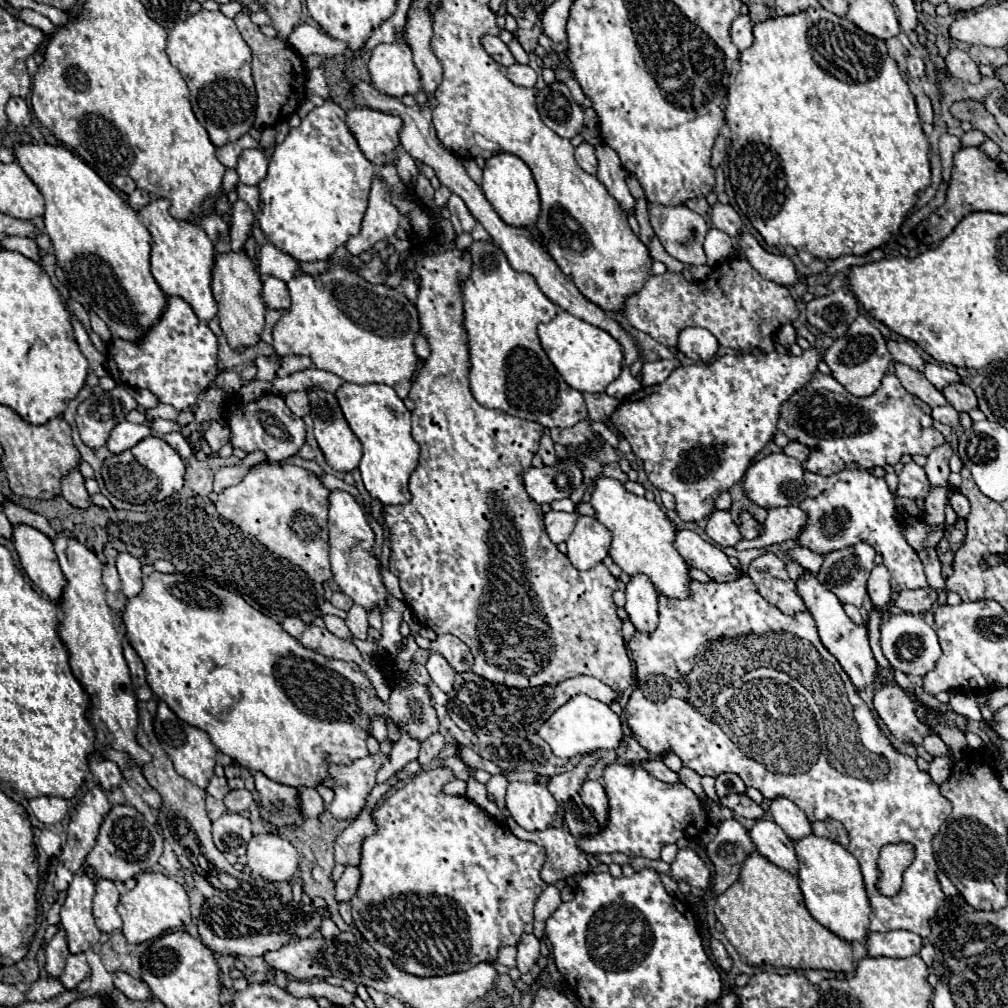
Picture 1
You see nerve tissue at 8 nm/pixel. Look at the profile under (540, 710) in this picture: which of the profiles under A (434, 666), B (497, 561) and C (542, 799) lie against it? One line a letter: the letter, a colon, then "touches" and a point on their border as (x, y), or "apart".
A: touches (453, 683)
B: touches (547, 684)
C: apart

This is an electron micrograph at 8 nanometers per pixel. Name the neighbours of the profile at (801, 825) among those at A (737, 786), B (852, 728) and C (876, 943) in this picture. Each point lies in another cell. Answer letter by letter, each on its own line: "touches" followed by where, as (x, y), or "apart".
A: apart
B: touches (796, 804)
C: apart

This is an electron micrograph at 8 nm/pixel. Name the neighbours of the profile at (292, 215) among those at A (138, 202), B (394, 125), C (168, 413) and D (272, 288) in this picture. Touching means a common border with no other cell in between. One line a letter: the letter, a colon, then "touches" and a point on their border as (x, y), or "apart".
A: apart
B: touches (358, 143)
C: apart
D: apart

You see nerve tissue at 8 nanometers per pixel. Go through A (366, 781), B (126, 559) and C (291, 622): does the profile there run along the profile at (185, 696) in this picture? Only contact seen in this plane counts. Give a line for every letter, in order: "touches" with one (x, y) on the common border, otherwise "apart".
A: touches (345, 765)
B: touches (140, 591)
C: touches (287, 632)

